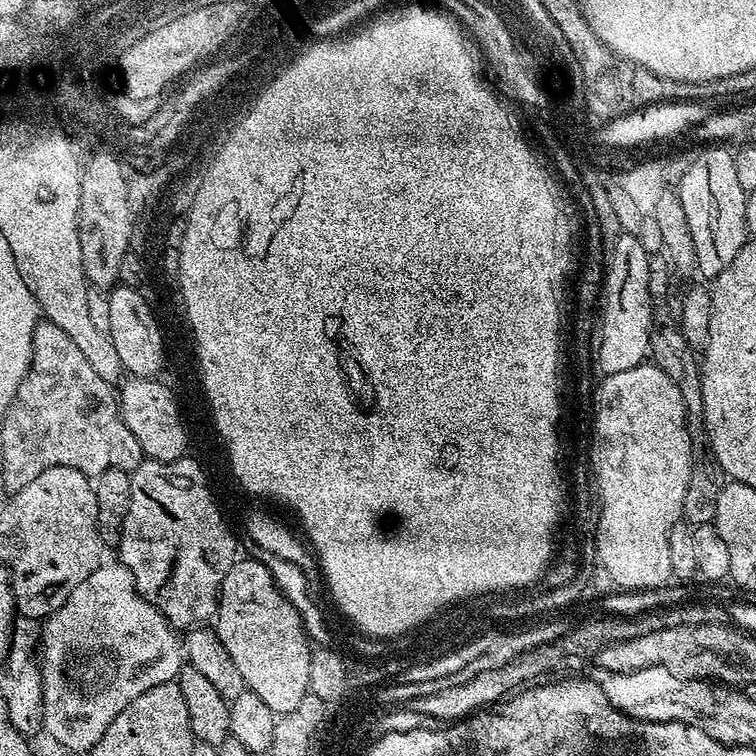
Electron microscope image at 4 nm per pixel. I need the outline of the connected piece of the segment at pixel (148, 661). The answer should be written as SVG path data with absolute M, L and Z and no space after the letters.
M101 563L86 582L74 586L70 598L62 602L58 611L43 621L38 636L38 667L44 694L43 731L46 735L68 752L91 753L98 738L106 734L106 726L110 726L134 698L146 694L146 690L154 686L171 684L180 675L182 644L175 635L168 619L150 606L137 590L134 578L124 564Z

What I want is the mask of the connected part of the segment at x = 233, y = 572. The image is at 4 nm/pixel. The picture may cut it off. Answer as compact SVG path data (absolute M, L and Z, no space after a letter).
M251 558L237 559L220 583L214 631L226 646L230 662L238 666L247 691L258 694L270 710L283 714L294 710L310 689L310 658L313 645L298 610L280 592L269 569Z

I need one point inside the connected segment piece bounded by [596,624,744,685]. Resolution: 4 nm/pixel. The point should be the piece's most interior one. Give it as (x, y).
(671, 649)

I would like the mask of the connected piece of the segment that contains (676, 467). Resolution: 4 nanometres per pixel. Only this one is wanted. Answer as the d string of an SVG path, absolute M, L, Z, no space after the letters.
M645 362L634 366L634 370L622 370L622 374L610 374L604 376L599 381L598 391L595 393L592 401L592 413L594 419L591 421L590 444L596 448L596 460L590 464L590 472L594 480L604 480L604 490L598 494L598 503L600 505L600 521L596 527L596 532L600 536L600 545L596 548L601 558L598 561L602 566L606 566L610 570L612 576L616 580L623 581L630 590L641 589L660 589L665 587L673 579L670 570L670 530L682 519L684 515L684 499L686 498L686 486L690 482L694 465L692 465L692 436L688 433L688 423L690 417L684 410L682 402L682 394L678 390L678 386L674 386L674 382L670 378L670 374L666 374L661 368L657 368L651 362Z

